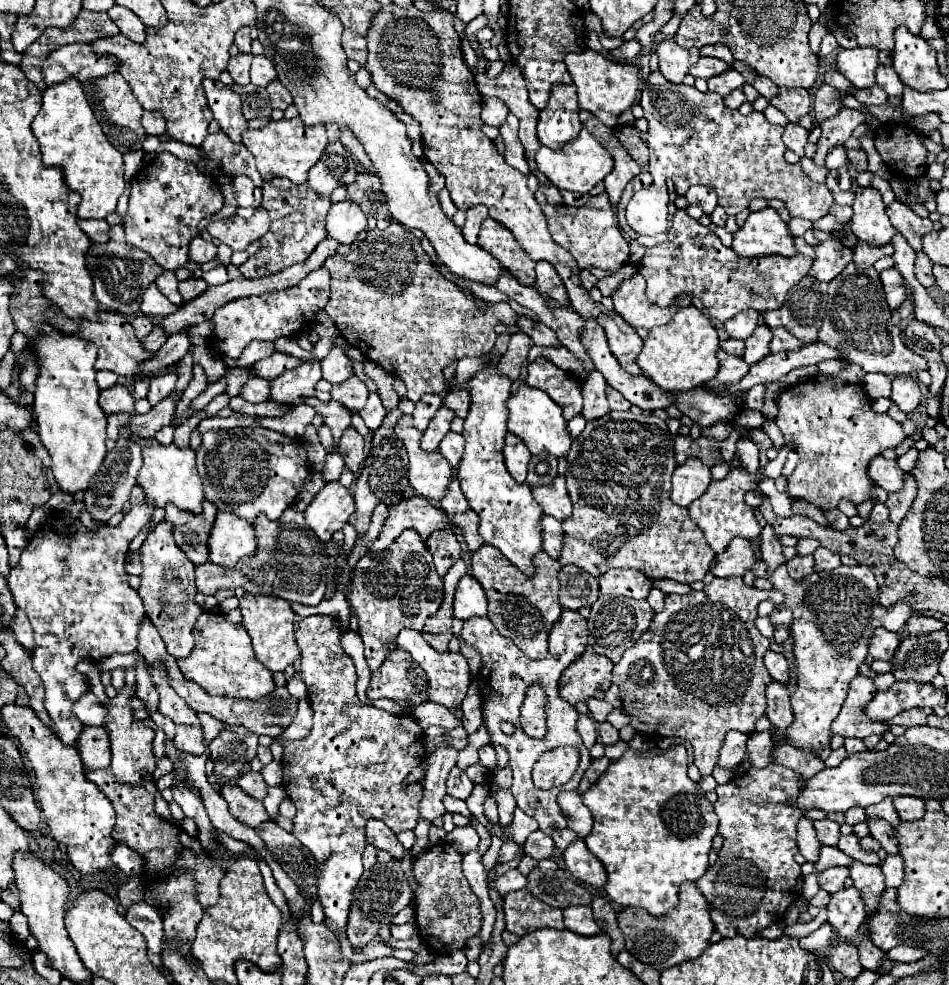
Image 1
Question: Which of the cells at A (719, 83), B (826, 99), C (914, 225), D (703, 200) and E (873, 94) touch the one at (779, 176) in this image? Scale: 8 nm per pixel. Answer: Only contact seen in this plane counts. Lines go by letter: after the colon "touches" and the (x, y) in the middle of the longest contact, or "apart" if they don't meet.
A: touches (715, 93)
B: apart
C: apart
D: touches (707, 187)
E: apart

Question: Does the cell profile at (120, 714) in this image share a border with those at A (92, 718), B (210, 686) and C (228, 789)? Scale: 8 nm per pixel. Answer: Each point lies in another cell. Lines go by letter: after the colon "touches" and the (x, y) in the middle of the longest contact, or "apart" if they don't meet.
A: touches (106, 714)
B: apart
C: apart

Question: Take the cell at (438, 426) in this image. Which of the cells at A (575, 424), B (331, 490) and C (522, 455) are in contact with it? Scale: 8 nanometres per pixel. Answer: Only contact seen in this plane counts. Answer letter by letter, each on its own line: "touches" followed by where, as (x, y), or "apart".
A: apart
B: apart
C: apart

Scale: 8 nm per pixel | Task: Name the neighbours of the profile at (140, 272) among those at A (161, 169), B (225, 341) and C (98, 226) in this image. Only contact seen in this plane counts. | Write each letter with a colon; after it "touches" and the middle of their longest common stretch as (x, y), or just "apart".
A: touches (140, 249)
B: apart
C: touches (105, 240)

